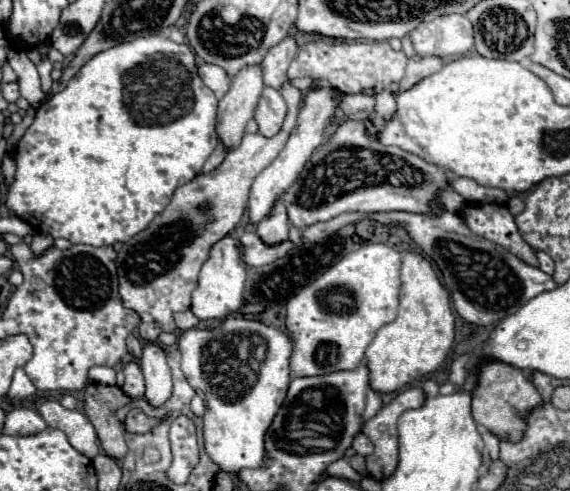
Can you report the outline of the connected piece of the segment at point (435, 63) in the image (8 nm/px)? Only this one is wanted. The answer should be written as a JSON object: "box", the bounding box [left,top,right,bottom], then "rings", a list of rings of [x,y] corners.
{"box":[398,55,442,91],"rings":[[[414,55],[410,61],[408,61],[408,67],[406,67],[406,75],[404,79],[400,81],[400,87],[398,91],[406,91],[406,89],[412,89],[418,81],[422,81],[424,77],[436,73],[438,69],[442,69],[442,59],[438,57],[418,57]]]}

